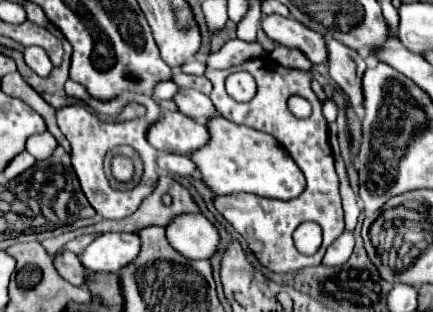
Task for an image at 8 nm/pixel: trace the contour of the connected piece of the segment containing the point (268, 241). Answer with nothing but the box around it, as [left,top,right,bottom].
[205,56,343,272]

